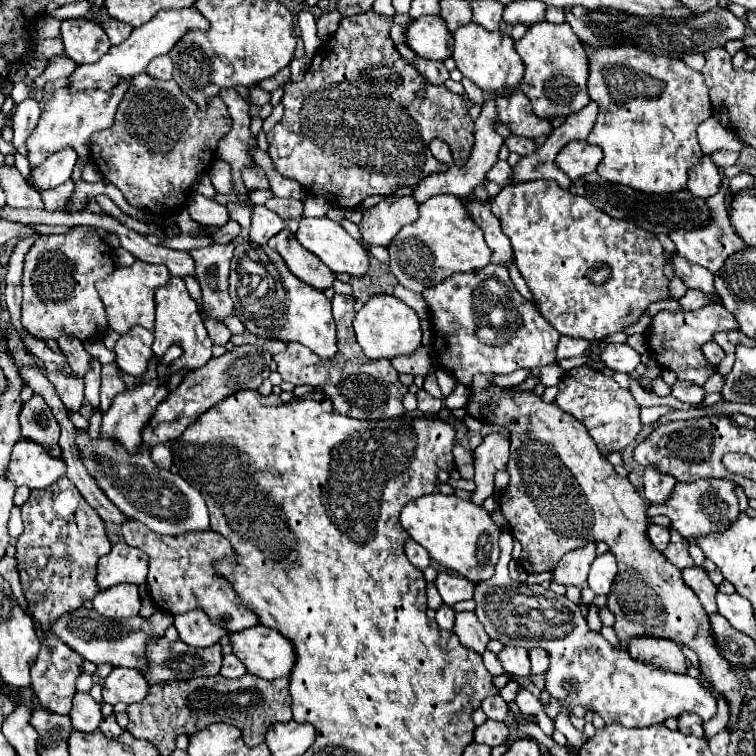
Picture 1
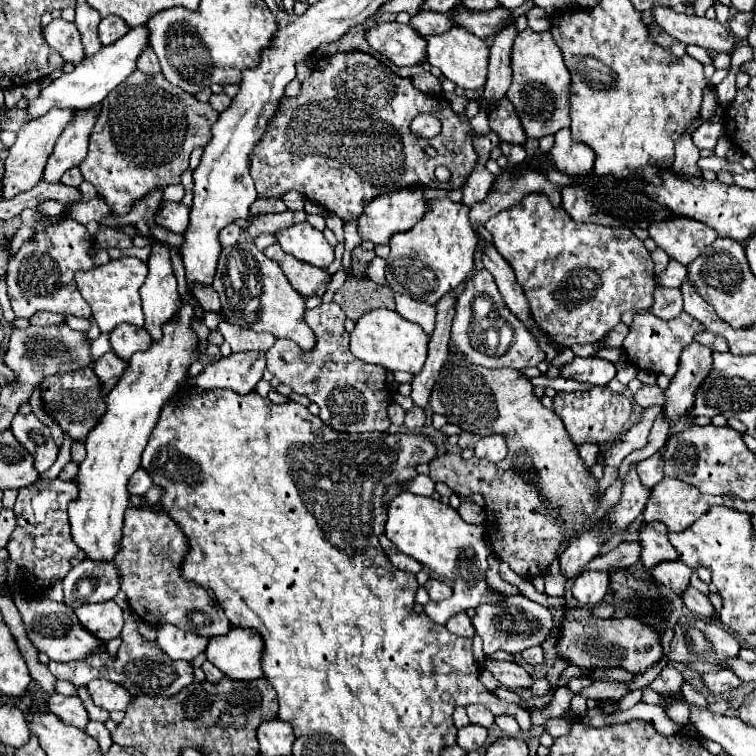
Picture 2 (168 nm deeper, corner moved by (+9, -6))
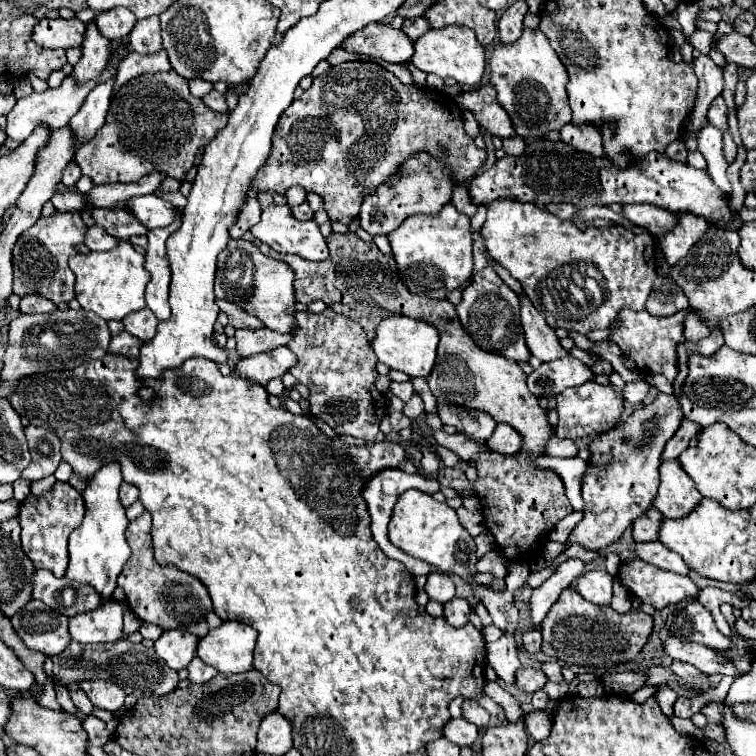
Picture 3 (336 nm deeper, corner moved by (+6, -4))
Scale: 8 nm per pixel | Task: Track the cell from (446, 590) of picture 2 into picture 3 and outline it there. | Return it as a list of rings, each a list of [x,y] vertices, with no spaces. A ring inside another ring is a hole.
[[[432,571],[428,575],[428,581],[426,581],[426,587],[424,591],[428,593],[428,597],[432,601],[438,601],[438,603],[448,603],[452,597],[454,597],[454,583],[450,579],[450,575],[446,573],[438,573],[438,571]]]

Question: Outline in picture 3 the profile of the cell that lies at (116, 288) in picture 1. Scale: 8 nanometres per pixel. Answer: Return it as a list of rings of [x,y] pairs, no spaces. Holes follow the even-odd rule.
[[[118,241],[110,251],[92,251],[88,255],[76,253],[70,257],[70,269],[76,275],[76,299],[86,311],[94,311],[106,321],[122,321],[128,313],[146,307],[144,289],[150,281],[150,273],[144,269],[144,255],[140,255],[130,241]]]

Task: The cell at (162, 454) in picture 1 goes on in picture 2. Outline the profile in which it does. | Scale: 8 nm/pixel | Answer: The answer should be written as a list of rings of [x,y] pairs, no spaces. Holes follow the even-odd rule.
[[[139,467],[139,469],[135,471],[135,475],[131,475],[129,485],[127,485],[127,489],[129,489],[131,495],[145,495],[151,487],[153,487],[151,477],[147,475],[147,471],[143,471],[143,467]]]

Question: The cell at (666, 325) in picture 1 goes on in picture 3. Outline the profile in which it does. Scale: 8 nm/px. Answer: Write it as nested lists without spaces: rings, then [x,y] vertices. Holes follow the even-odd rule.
[[[622,309],[622,313],[618,313],[616,321],[612,323],[612,333],[608,335],[608,341],[612,341],[614,345],[620,347],[620,351],[630,357],[636,367],[642,373],[660,373],[664,375],[670,383],[676,379],[678,373],[678,357],[676,357],[676,347],[678,343],[684,341],[684,317],[688,315],[688,311],[670,315],[670,317],[654,317],[648,311],[632,311],[632,309]]]

